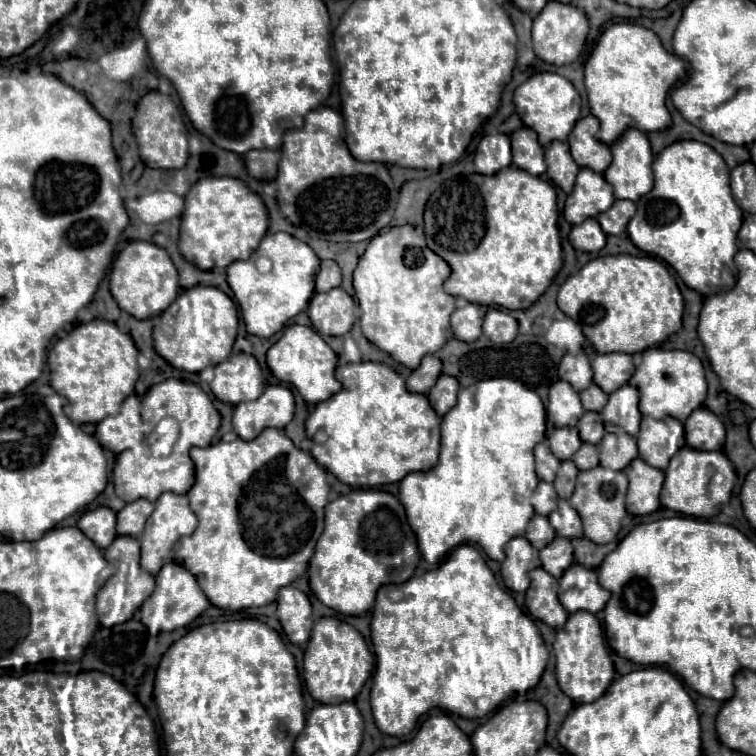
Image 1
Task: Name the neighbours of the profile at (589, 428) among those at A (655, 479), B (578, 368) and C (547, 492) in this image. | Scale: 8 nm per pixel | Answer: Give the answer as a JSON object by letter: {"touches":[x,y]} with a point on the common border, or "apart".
{"A":"apart","B":"apart","C":"apart"}

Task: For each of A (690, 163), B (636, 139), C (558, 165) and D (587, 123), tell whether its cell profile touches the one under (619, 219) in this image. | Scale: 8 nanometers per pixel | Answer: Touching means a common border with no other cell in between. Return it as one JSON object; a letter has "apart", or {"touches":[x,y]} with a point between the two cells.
{"A":{"touches":[632,217]},"B":{"touches":[626,199]},"C":"apart","D":"apart"}

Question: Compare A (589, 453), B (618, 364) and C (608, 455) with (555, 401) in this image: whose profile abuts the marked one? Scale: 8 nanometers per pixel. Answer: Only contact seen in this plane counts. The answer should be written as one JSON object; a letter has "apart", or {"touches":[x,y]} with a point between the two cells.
{"A":"apart","B":"apart","C":"apart"}

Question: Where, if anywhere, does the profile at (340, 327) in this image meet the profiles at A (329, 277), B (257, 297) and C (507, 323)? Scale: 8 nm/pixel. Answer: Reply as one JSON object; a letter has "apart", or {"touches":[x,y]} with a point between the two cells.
{"A":{"touches":[328,290]},"B":{"touches":[310,299]},"C":"apart"}

